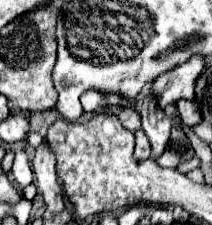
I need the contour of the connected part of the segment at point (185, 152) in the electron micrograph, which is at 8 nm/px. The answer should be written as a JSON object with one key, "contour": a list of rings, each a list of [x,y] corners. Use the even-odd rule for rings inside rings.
{"contour":[[[172,128],[170,142],[168,142],[166,150],[162,152],[162,156],[156,158],[156,162],[162,168],[176,168],[178,164],[190,160],[192,156],[194,156],[194,150],[190,148],[190,142],[186,140],[184,132],[178,130],[178,128]]]}

